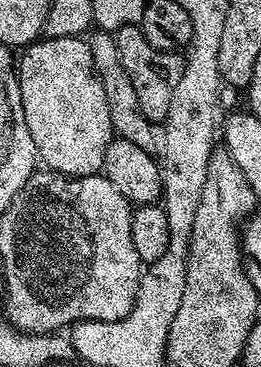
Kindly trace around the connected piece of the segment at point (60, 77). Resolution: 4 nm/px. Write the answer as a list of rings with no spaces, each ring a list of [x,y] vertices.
[[[77,36],[44,37],[28,45],[18,59],[19,89],[26,126],[33,137],[36,155],[44,167],[67,176],[85,177],[102,171],[105,150],[114,139],[112,118],[104,87],[93,66],[90,45]]]

